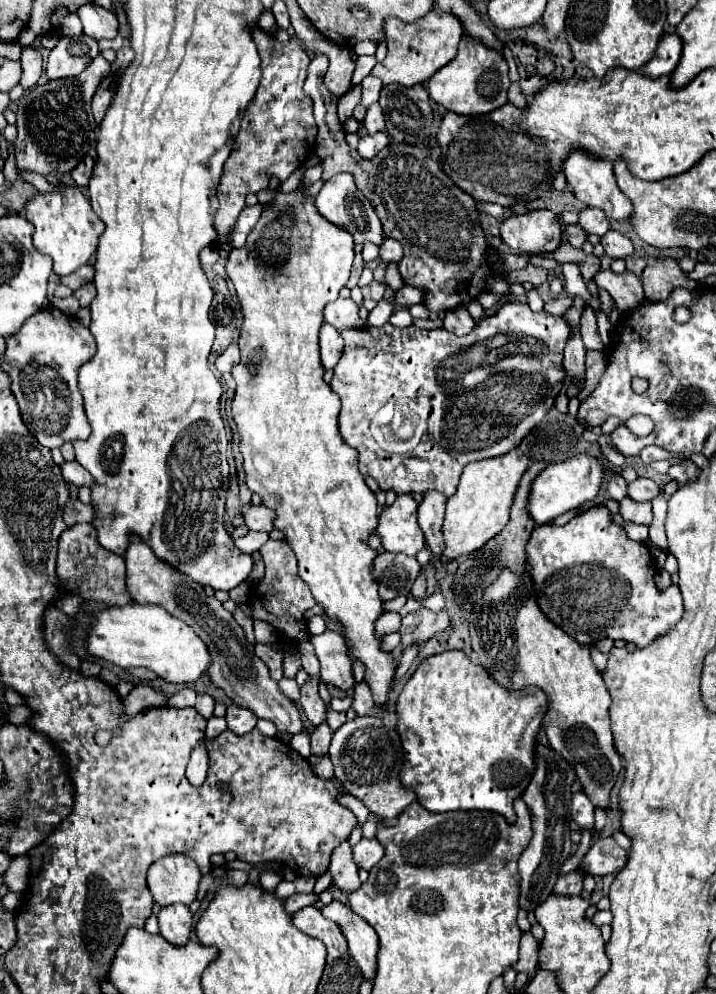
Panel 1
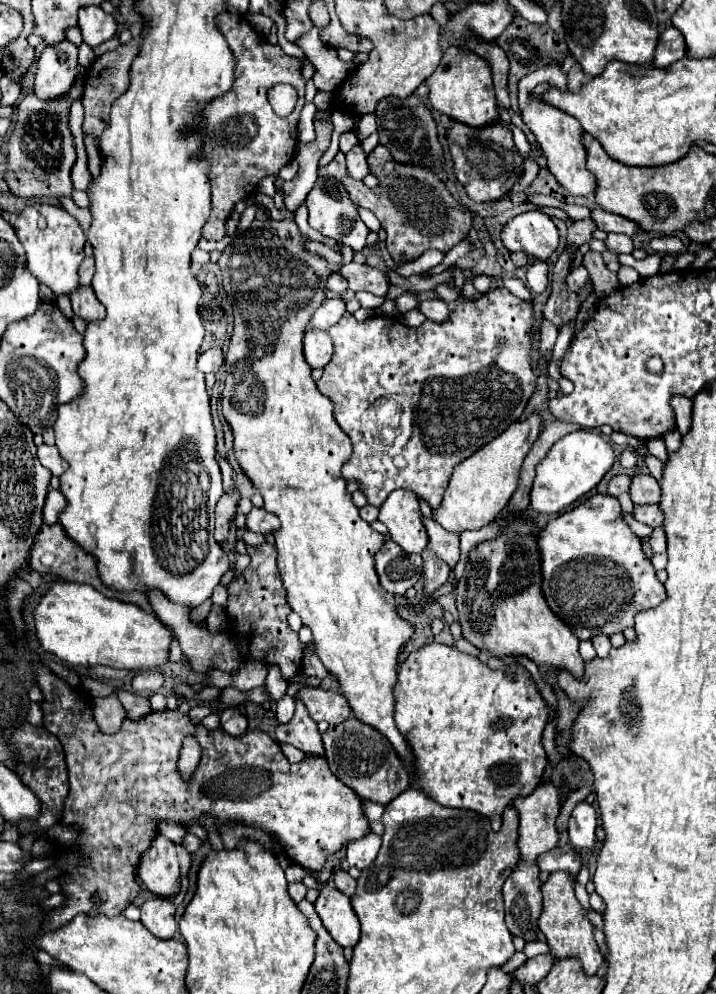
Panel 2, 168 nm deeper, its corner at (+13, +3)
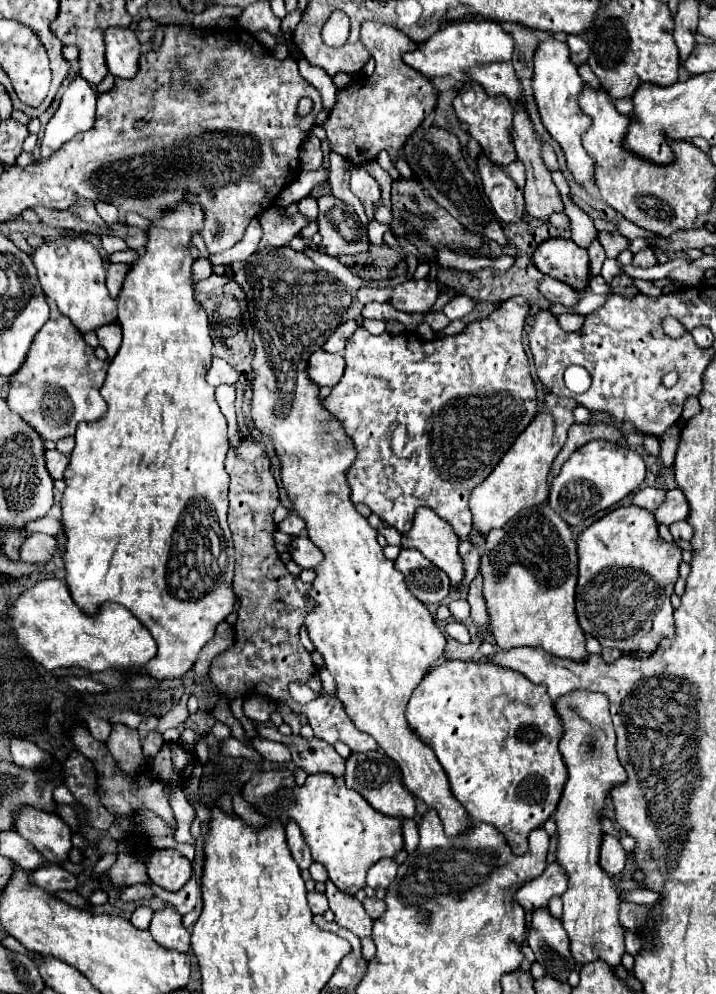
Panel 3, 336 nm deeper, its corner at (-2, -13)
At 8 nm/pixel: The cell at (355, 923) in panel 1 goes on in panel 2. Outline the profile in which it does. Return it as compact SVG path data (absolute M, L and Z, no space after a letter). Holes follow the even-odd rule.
M320 884L320 896L314 906L324 926L342 948L354 946L360 940L360 922L354 914L350 896L342 894L336 886Z

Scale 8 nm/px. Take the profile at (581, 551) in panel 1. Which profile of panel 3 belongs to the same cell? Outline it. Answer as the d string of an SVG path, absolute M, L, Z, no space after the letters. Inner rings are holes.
M625 506L625 508L617 508L613 512L609 512L607 516L603 516L601 520L593 522L589 528L585 528L579 536L577 536L577 556L579 556L579 580L577 580L577 594L575 594L575 612L577 612L577 620L579 626L583 628L585 634L591 634L595 640L599 640L601 646L605 648L617 648L621 652L631 652L631 650L643 650L647 654L655 652L657 644L661 638L673 636L673 606L671 606L671 594L673 594L673 584L679 578L677 566L681 562L681 550L675 544L667 544L659 538L657 534L657 524L653 514L649 514L645 508L639 506Z

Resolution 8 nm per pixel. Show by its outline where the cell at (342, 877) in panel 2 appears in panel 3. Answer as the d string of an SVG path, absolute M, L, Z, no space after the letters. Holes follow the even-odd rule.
M365 898L363 900L363 908L375 920L375 918L379 918L385 912L385 902L383 900L377 900L377 898Z

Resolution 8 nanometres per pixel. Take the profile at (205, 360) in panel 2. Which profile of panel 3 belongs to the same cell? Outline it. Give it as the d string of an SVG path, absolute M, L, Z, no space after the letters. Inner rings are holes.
M213 360L211 372L207 374L207 382L213 384L213 386L219 386L219 384L235 384L237 378L239 378L237 370L233 366L229 366L227 362L223 362L223 360Z

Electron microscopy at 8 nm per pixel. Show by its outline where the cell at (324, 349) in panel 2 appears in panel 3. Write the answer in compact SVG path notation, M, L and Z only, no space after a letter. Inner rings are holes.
M317 350L309 358L307 372L315 384L335 386L345 372L345 358L341 354L329 354L325 350Z

